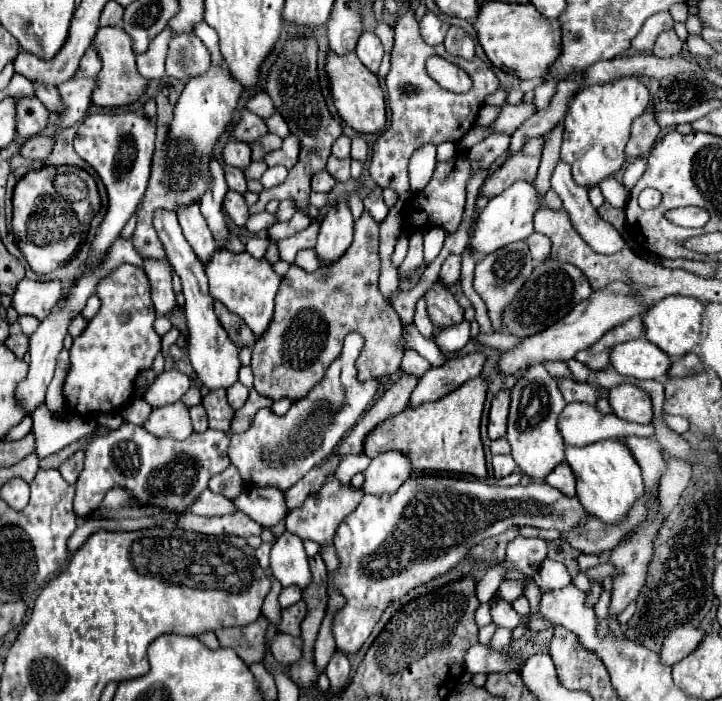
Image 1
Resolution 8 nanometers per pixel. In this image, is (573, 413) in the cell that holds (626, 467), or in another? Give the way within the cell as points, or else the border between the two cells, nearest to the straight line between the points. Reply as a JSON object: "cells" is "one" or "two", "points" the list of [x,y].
{"cells":"two","points":[[567,447],[589,446],[590,444],[601,442],[602,440],[619,439]]}

